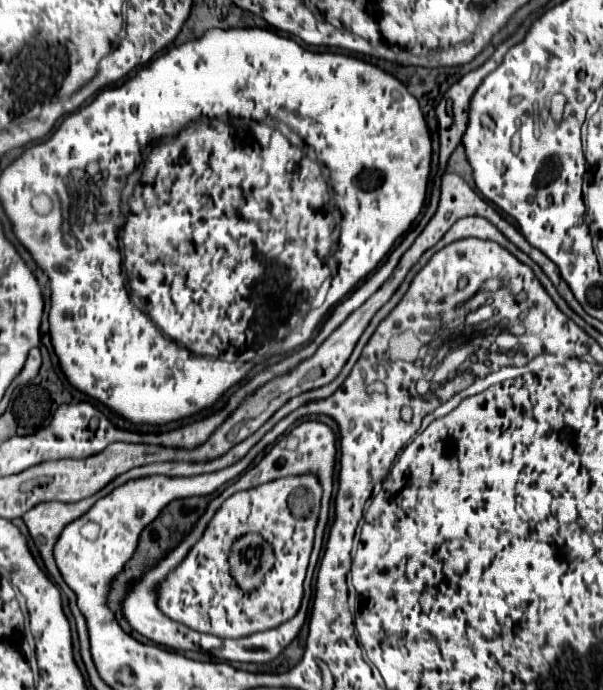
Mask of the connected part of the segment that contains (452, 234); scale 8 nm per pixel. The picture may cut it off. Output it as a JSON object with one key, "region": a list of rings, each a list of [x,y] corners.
{"region":[[[468,216],[468,218],[460,218],[446,234],[444,238],[436,244],[438,250],[442,250],[446,244],[450,242],[456,242],[456,240],[462,240],[462,238],[480,238],[480,240],[492,240],[492,242],[498,242],[500,246],[504,246],[506,250],[510,250],[520,262],[528,264],[532,270],[540,270],[532,258],[528,258],[522,250],[518,250],[492,222],[488,222],[486,218],[480,218],[480,216]]]}

